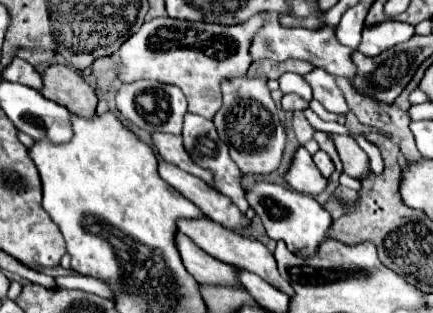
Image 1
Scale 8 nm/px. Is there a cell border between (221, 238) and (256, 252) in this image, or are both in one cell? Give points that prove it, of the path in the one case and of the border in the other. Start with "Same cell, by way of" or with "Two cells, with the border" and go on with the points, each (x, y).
Same cell, by way of (237, 247)

